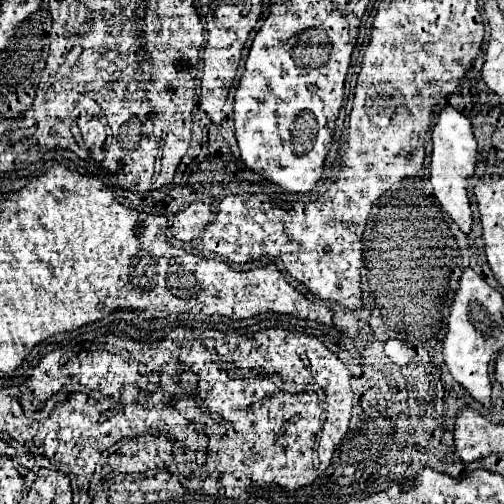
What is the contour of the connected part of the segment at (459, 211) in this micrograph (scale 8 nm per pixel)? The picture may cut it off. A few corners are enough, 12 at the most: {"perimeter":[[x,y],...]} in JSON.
{"perimeter":[[446,107],[432,129],[434,195],[468,235],[478,145]]}

